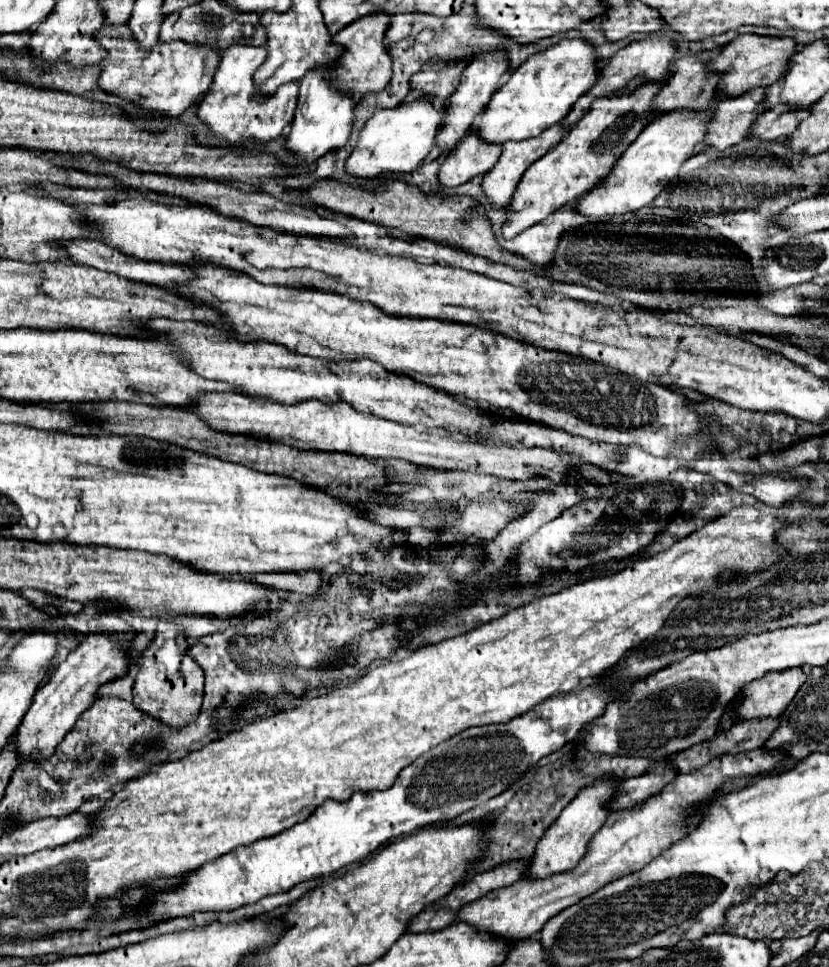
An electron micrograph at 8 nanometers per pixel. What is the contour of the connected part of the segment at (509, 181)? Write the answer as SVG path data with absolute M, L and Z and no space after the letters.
M530 137L528 141L506 141L498 163L484 175L484 191L488 199L506 207L512 201L512 193L522 177L522 173L544 153L548 153L558 141L544 137Z

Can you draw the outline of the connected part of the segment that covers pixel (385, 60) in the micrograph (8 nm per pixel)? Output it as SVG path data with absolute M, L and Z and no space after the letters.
M370 13L368 17L356 19L356 23L346 25L340 33L334 35L334 43L344 45L346 51L336 65L336 71L330 75L332 83L340 91L350 93L356 100L360 100L368 93L382 91L386 87L386 83L392 79L392 57L384 43L390 19L392 19L392 15L388 15L388 13Z

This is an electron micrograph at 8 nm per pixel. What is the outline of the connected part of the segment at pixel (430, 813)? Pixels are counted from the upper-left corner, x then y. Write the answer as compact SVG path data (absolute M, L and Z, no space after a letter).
M586 685L568 695L546 699L506 725L466 729L420 755L414 765L402 769L390 789L380 793L354 793L344 803L324 801L320 809L300 825L276 837L256 841L256 845L234 849L186 873L176 887L158 891L150 905L138 909L138 915L148 919L176 919L200 911L234 911L266 895L288 891L296 883L330 875L350 863L360 863L390 839L410 835L434 823L452 821L464 811L504 793L526 771L534 769L544 755L562 749L566 741L578 739L580 731L604 713L610 695L620 693L622 689L614 691L602 685Z

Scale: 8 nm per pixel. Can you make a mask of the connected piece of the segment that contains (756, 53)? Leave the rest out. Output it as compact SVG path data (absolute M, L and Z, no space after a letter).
M756 33L738 35L710 63L712 69L722 75L718 93L736 97L754 87L768 87L776 83L780 77L784 77L784 67L796 53L796 47L798 45L792 37L770 37L770 35L756 35Z

